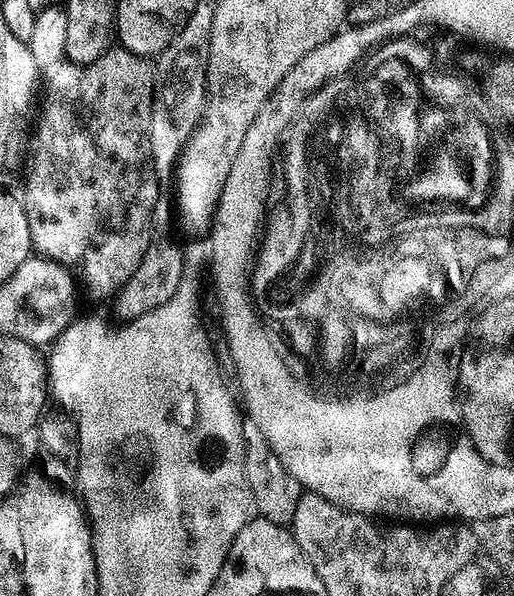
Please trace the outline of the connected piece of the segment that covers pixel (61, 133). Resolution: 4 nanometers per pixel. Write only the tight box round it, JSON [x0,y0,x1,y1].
[21,48,161,299]

